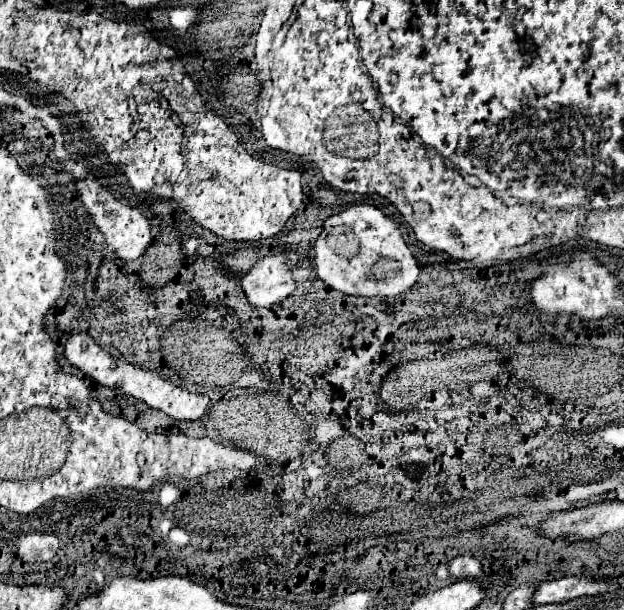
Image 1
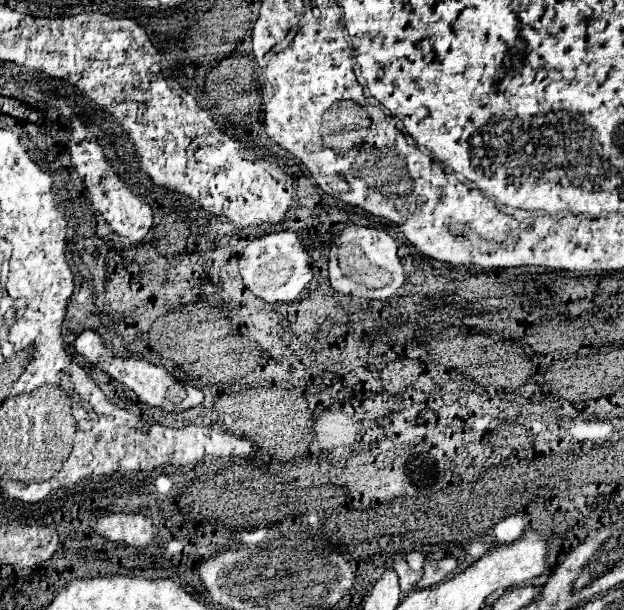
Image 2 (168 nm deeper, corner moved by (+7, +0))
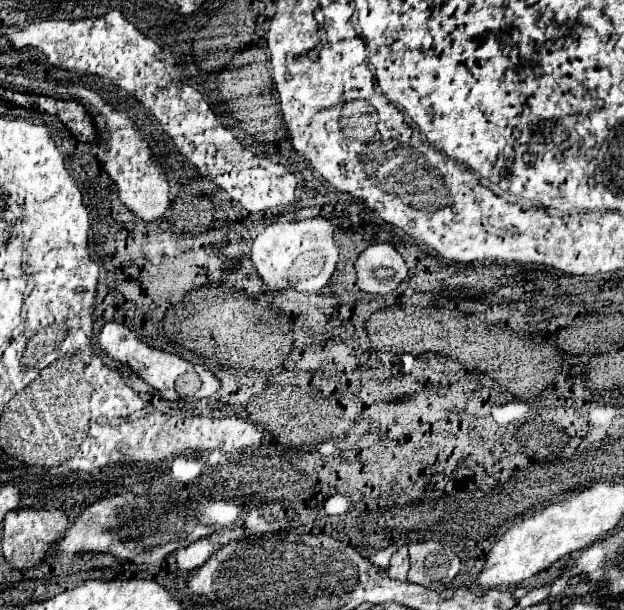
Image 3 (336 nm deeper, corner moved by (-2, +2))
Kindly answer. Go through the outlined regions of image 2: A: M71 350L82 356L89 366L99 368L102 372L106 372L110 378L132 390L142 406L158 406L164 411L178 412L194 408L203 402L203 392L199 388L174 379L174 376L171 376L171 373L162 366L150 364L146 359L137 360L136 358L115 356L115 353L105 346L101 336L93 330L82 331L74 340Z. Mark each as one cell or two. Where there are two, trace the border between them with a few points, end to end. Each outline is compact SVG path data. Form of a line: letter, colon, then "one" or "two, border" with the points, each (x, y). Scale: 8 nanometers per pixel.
A: one

